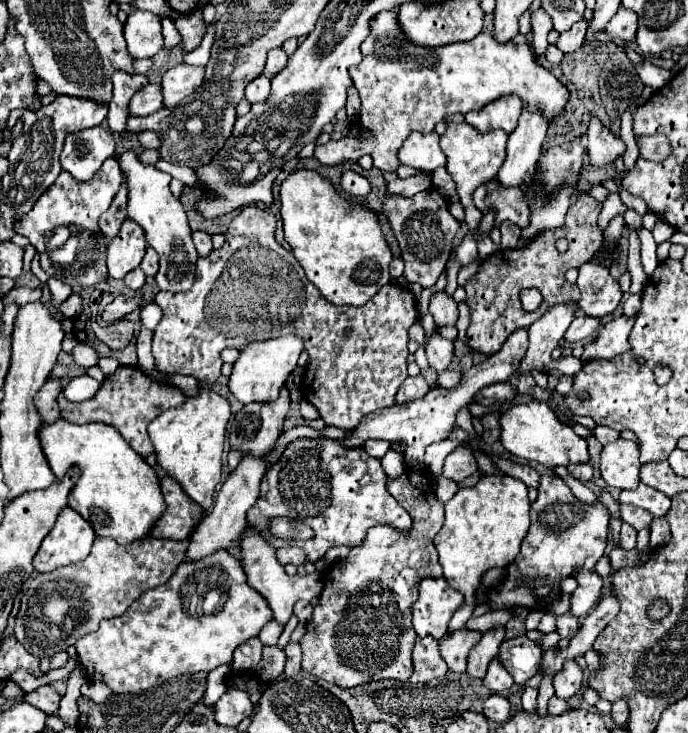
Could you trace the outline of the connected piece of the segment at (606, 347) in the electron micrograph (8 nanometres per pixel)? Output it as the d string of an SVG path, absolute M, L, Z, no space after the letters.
M622 315L598 329L598 335L594 341L584 345L582 361L590 359L612 359L620 353L628 352L631 347L628 342L630 331L632 331L634 319Z

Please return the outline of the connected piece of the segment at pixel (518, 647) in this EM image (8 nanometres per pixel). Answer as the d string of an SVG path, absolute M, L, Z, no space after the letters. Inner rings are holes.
M520 635L514 639L502 641L498 659L508 669L508 673L514 677L516 685L526 685L528 679L538 673L542 651L526 635Z

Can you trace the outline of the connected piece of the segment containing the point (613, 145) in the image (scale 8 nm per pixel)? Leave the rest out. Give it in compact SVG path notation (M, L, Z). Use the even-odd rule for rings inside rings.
M598 119L590 121L586 139L588 139L586 151L594 167L612 165L626 151L626 143L620 137L616 137L614 133L610 133Z

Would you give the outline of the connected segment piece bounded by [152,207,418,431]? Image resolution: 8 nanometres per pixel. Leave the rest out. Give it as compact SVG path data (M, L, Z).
M244 207L238 217L232 219L226 229L226 241L222 249L212 251L210 257L198 259L196 281L186 293L158 293L152 303L162 307L162 319L156 327L152 357L160 373L192 375L198 381L214 383L218 379L222 359L220 351L226 347L246 345L252 341L264 341L280 335L300 335L304 347L310 353L308 367L302 379L302 395L310 401L324 419L326 425L340 429L352 429L370 411L392 407L398 387L408 377L408 329L418 321L416 297L398 285L382 287L362 307L338 307L326 301L320 291L308 281L302 265L296 261L292 251L282 249L276 239L276 217L260 207Z

